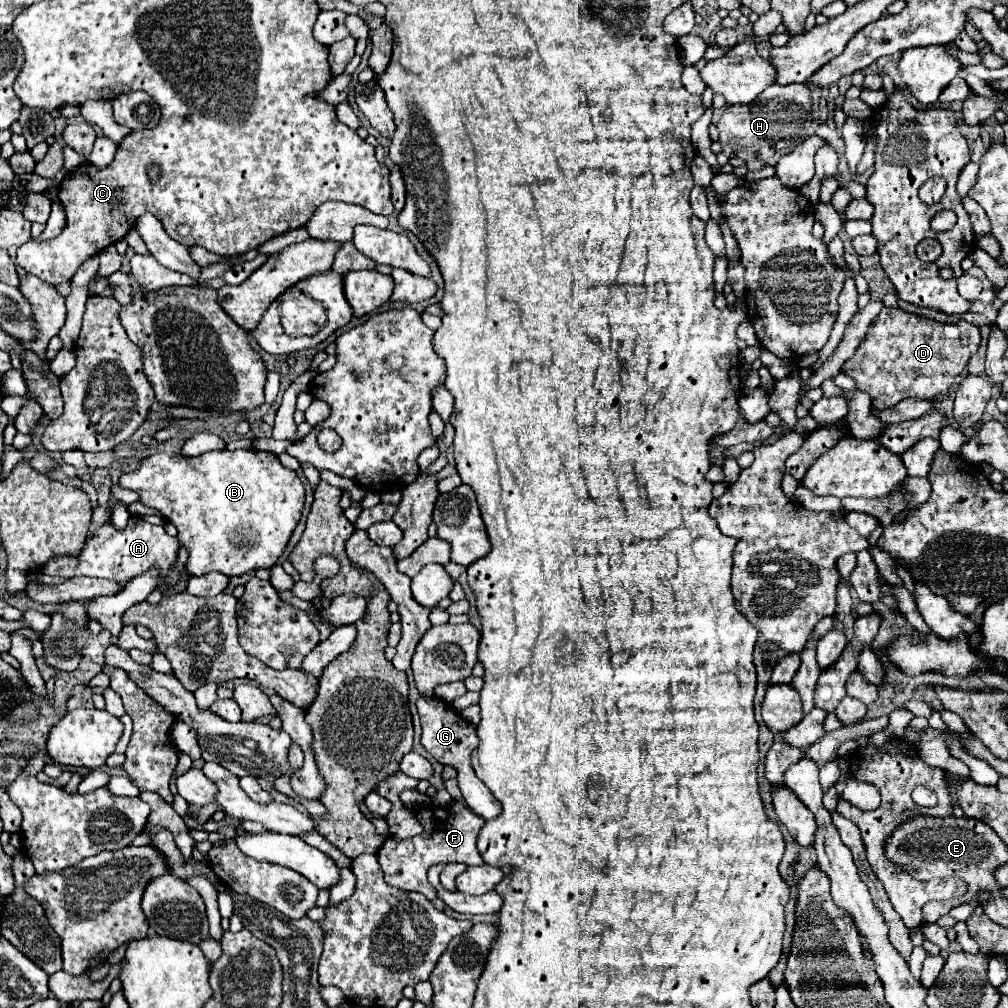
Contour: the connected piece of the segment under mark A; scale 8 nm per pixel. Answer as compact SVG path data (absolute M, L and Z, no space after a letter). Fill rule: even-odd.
M131 516L129 524L125 530L115 530L111 524L101 526L95 536L85 542L83 552L73 558L73 556L59 556L51 562L47 562L47 566L43 566L43 572L49 576L63 576L63 578L75 578L75 576L97 576L97 578L109 578L109 580L117 580L119 584L127 584L131 578L147 572L149 568L159 568L161 578L159 578L159 586L165 582L167 570L171 568L171 564L175 562L179 550L179 540L169 536L163 526L155 526L145 522L143 518Z

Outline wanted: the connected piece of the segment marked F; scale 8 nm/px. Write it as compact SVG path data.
M455 804L455 806L425 806L415 810L417 818L425 826L425 832L408 839L388 837L377 853L377 859L385 874L385 882L389 886L395 886L399 890L407 892L421 892L429 900L437 898L437 890L427 880L427 870L433 864L439 862L463 862L467 866L483 864L483 858L475 846L477 834L485 820L481 816L475 816L467 806Z

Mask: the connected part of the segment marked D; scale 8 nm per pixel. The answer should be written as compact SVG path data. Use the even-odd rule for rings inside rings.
M899 306L883 308L867 330L863 344L843 364L841 372L851 376L879 410L891 408L903 398L937 400L955 386L957 376L961 376L969 358L977 352L979 342L979 328L967 320L945 324L905 312Z

